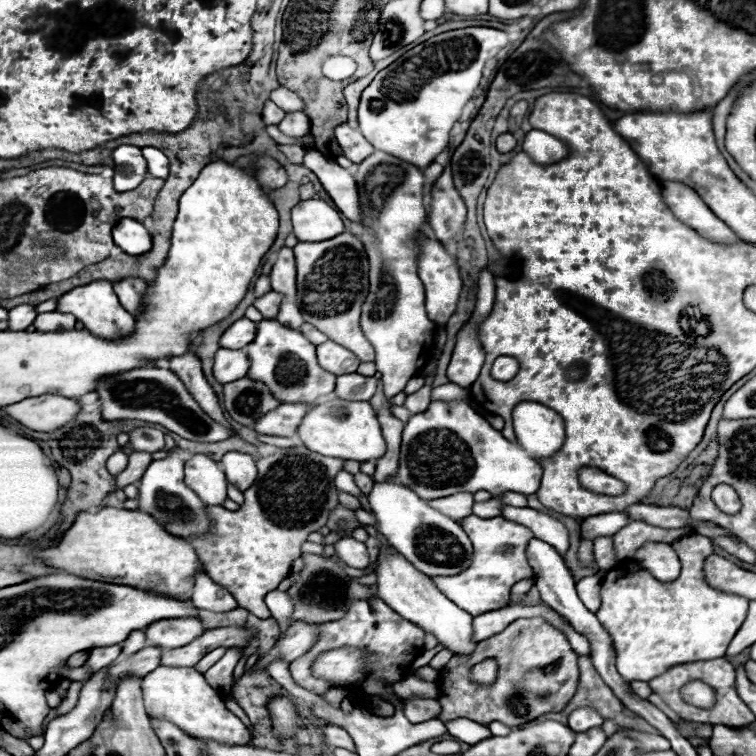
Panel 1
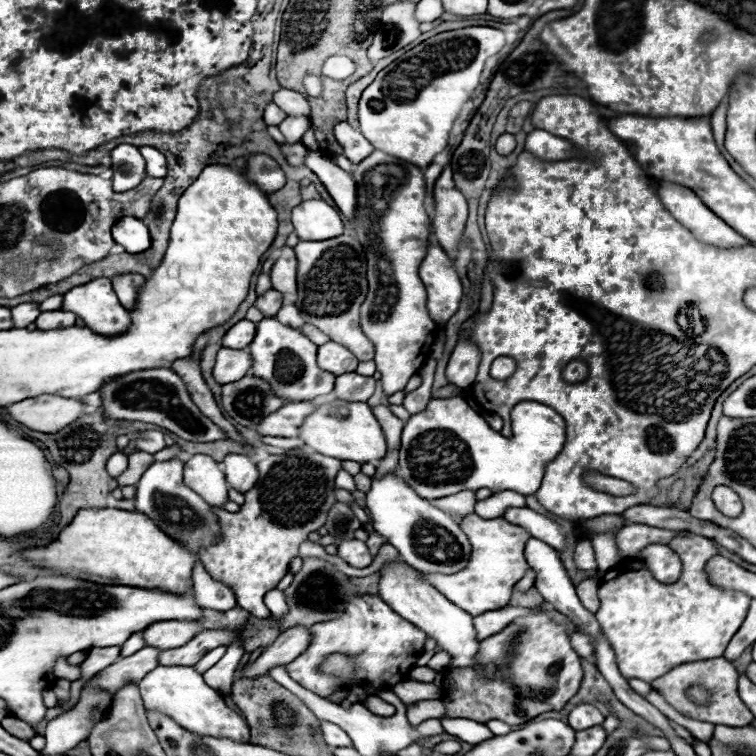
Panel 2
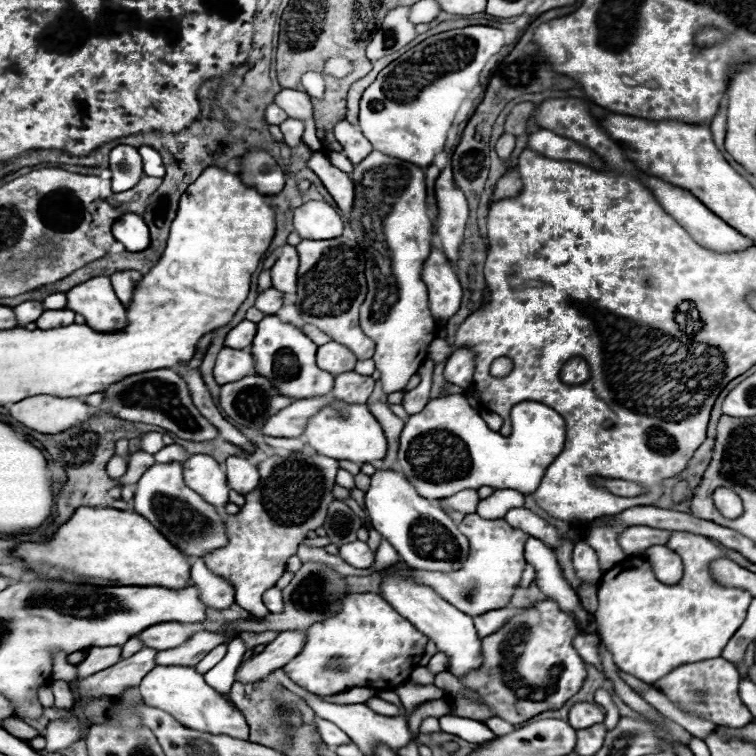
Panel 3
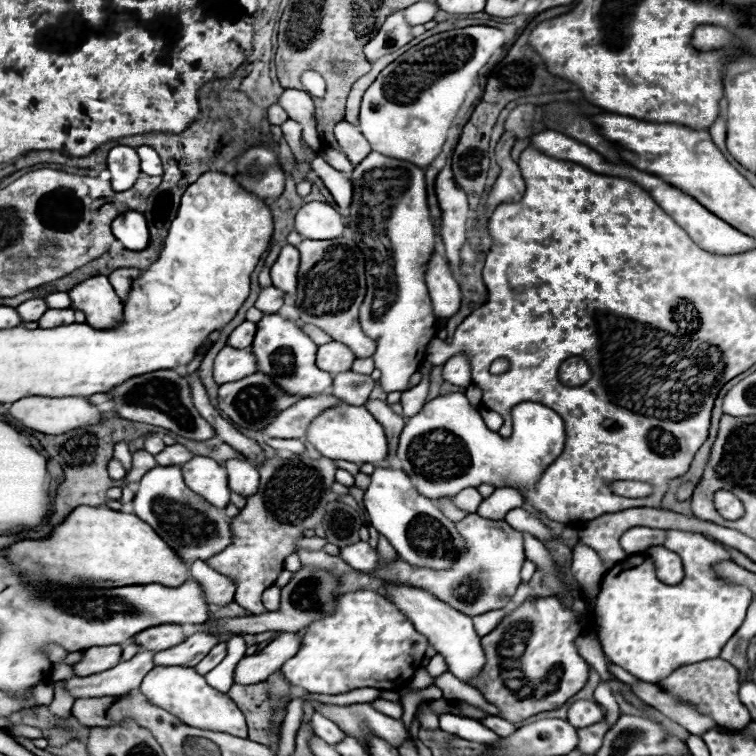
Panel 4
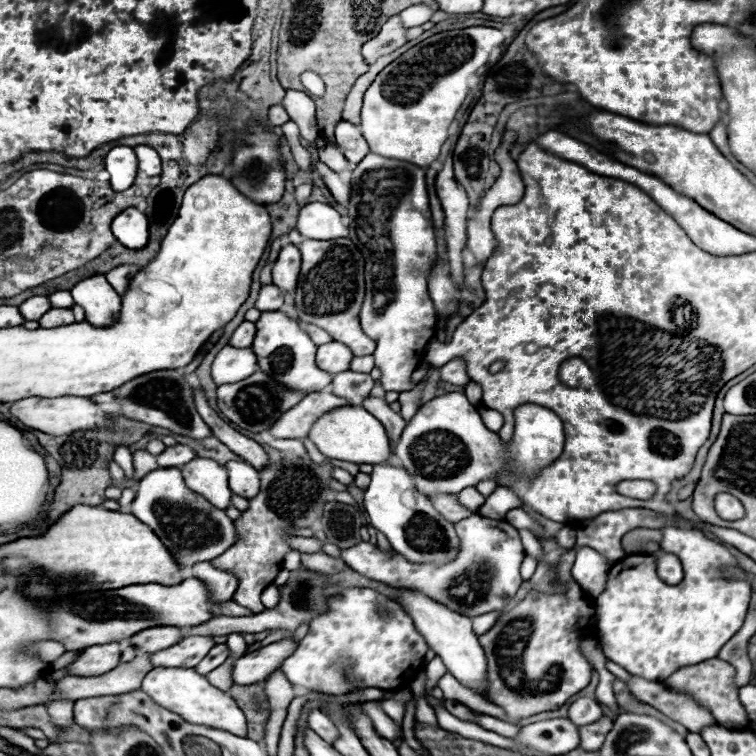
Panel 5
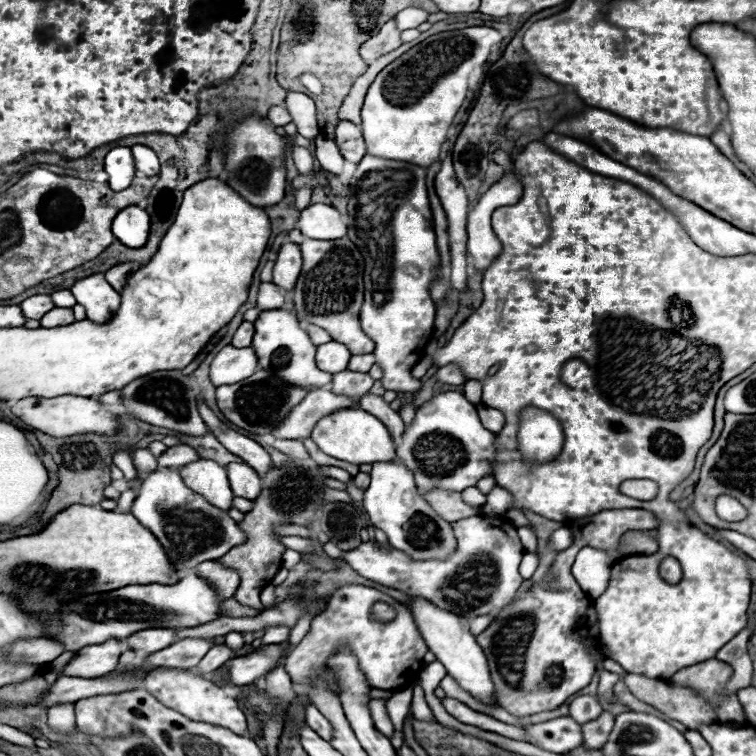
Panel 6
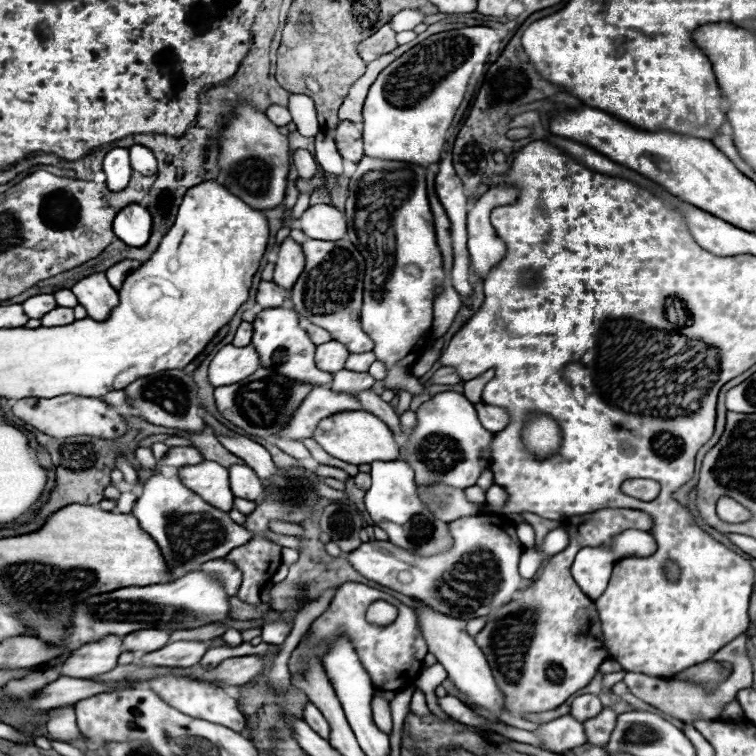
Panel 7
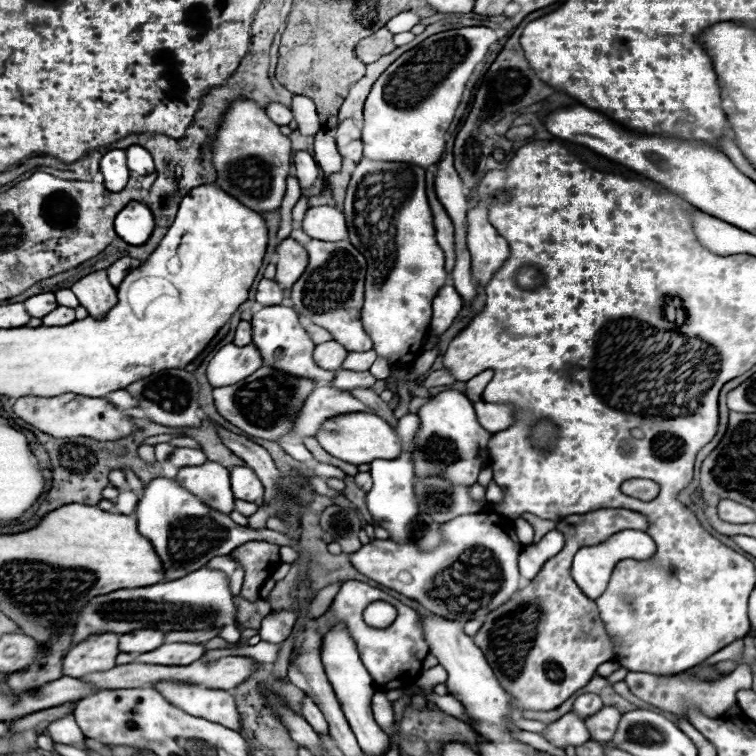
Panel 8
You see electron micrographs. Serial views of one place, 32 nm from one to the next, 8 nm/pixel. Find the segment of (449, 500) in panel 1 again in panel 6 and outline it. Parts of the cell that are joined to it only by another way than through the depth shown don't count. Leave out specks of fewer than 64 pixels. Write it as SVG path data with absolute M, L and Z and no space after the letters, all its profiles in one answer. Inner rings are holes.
M470 486L470 488L462 490L462 500L470 506L482 506L486 502L486 496L476 486Z

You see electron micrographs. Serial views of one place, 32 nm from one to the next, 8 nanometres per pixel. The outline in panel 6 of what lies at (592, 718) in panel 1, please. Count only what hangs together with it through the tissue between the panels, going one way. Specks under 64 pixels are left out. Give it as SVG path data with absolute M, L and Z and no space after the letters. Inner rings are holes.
M580 696L570 704L570 716L578 724L586 724L588 720L596 720L602 714L602 706L596 696Z

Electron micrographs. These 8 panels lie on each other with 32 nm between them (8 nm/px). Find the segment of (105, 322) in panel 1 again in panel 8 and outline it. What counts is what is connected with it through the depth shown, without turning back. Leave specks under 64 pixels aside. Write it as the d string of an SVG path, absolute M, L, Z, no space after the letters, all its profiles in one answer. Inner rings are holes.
M106 270L84 276L72 286L72 292L78 296L80 304L88 310L90 316L102 318L110 308L118 304L116 288L108 282Z

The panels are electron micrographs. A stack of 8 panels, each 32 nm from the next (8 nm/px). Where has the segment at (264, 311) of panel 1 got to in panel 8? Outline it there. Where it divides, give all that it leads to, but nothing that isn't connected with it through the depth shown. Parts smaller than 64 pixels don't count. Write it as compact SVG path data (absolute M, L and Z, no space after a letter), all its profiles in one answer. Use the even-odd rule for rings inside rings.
M260 280L258 294L256 294L256 302L260 306L282 304L282 298L284 298L284 288L280 284L276 284L274 280Z

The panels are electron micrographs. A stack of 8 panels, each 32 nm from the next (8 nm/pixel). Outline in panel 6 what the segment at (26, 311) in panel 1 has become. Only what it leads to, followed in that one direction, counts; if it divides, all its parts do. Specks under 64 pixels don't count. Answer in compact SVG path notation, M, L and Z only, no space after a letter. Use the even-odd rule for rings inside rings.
M38 294L38 296L34 296L34 298L24 300L24 302L20 304L20 308L22 308L22 314L24 314L28 320L32 320L32 318L40 320L50 308L54 308L54 304L52 304L52 298L50 298L50 296Z

